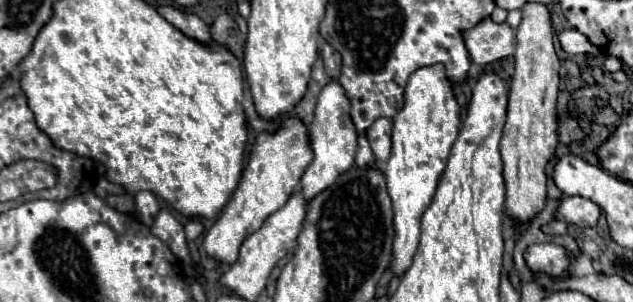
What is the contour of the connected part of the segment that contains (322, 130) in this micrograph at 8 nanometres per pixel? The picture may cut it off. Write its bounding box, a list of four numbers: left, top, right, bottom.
[301,82,357,202]

